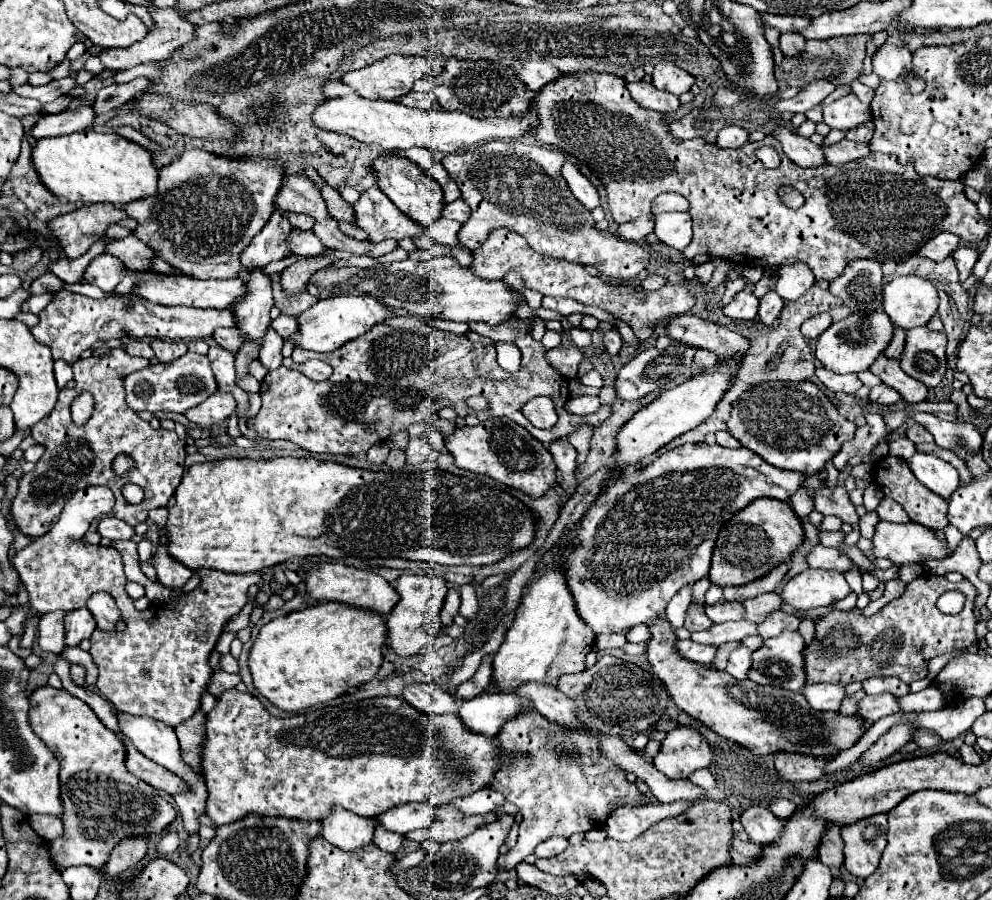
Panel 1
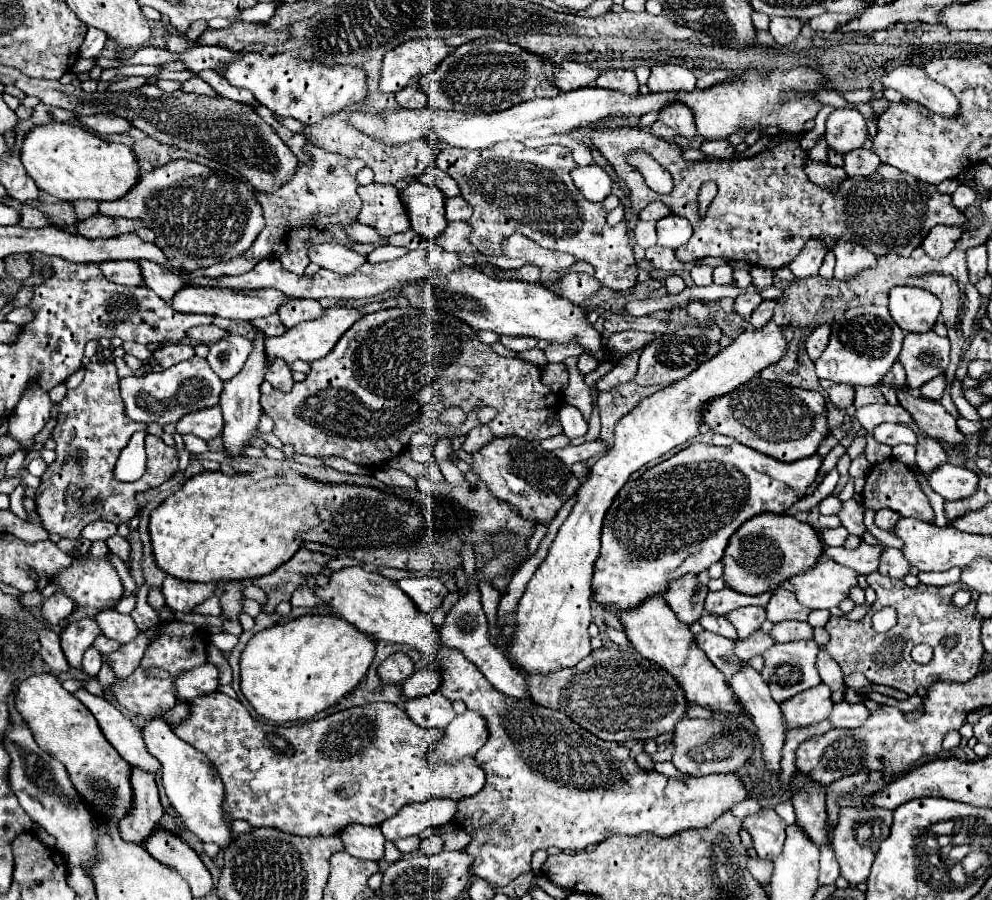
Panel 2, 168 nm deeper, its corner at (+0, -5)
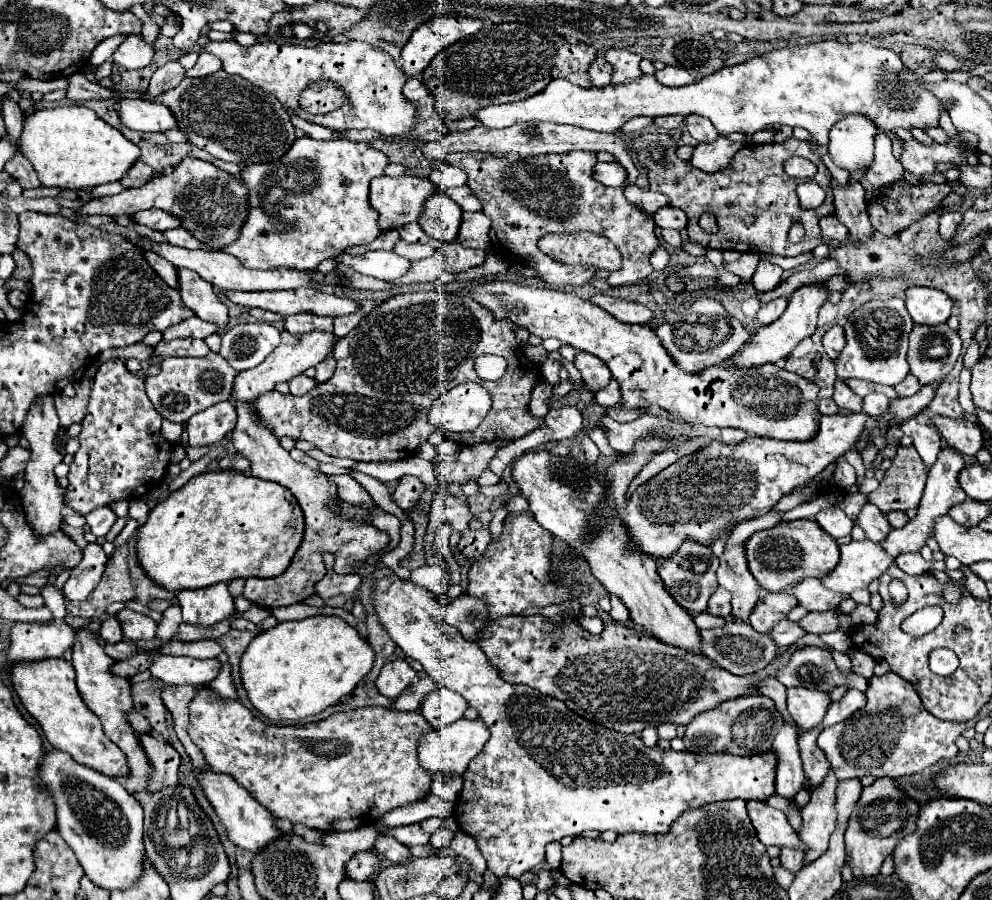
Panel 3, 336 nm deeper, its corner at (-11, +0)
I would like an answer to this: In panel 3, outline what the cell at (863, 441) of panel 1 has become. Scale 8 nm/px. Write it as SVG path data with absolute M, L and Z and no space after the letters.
M916 418L900 422L898 430L902 430L902 434L906 434L906 436L910 436L914 440L916 452L920 454L924 466L932 468L932 464L936 462L936 456L938 456L938 452L942 448L940 434L930 424L918 422Z

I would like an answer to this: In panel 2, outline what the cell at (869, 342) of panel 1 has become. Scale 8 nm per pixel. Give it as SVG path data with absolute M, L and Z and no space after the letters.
M861 305L843 315L843 321L831 329L831 341L823 355L815 361L817 377L833 383L849 385L877 385L897 361L903 343L903 331L893 321L887 307Z

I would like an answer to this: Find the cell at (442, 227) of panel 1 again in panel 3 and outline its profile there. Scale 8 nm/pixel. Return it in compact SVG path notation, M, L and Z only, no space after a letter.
M464 212L462 216L462 226L458 232L458 242L464 248L480 248L486 250L490 244L488 238L490 232L490 218L482 212Z

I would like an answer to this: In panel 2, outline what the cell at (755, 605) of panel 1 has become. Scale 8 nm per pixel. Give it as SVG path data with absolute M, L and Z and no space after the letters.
M775 589L771 595L771 601L767 605L767 619L773 623L785 621L785 619L795 619L795 621L807 621L811 609L801 605L795 597L793 591L789 589Z

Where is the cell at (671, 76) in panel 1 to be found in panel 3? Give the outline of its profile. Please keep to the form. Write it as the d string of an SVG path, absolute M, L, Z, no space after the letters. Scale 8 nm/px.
M664 66L654 76L664 86L686 86L686 84L696 82L696 76L694 74L690 74L684 68L676 68L676 66Z

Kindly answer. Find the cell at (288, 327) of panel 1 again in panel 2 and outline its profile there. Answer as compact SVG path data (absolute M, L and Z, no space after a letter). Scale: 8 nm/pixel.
M271 315L271 317L261 317L261 319L251 319L249 321L255 329L259 329L265 337L273 337L273 335L283 335L285 327L279 321L279 315Z

